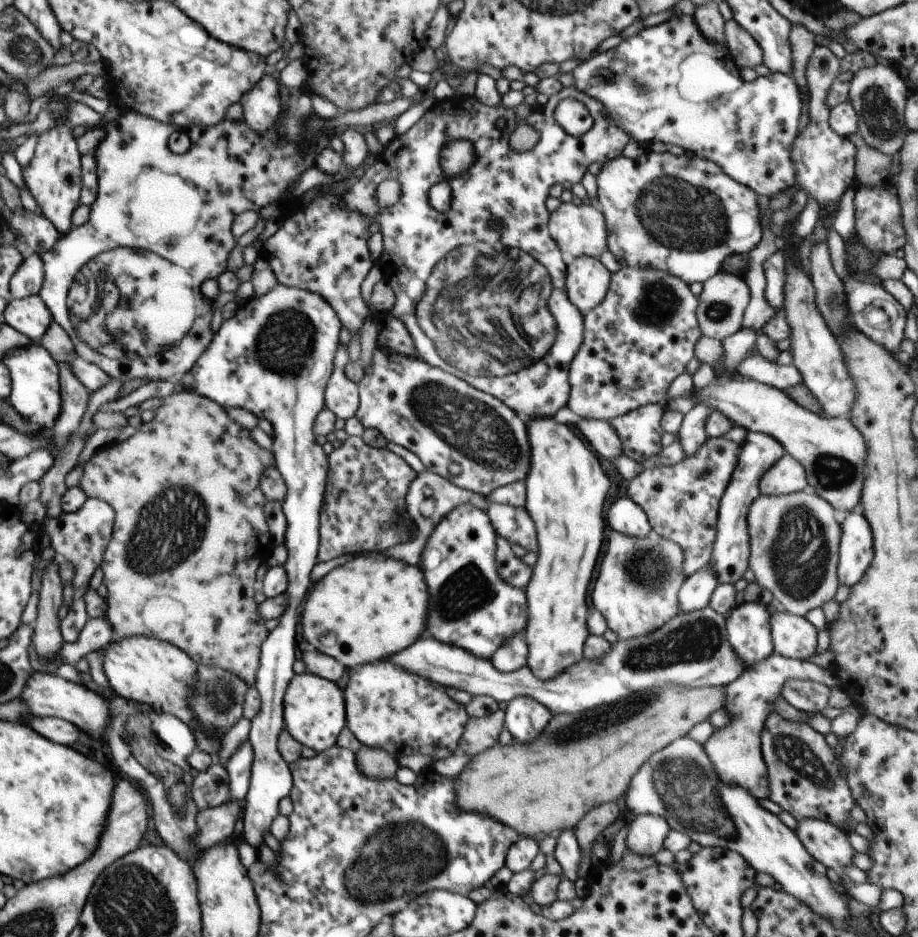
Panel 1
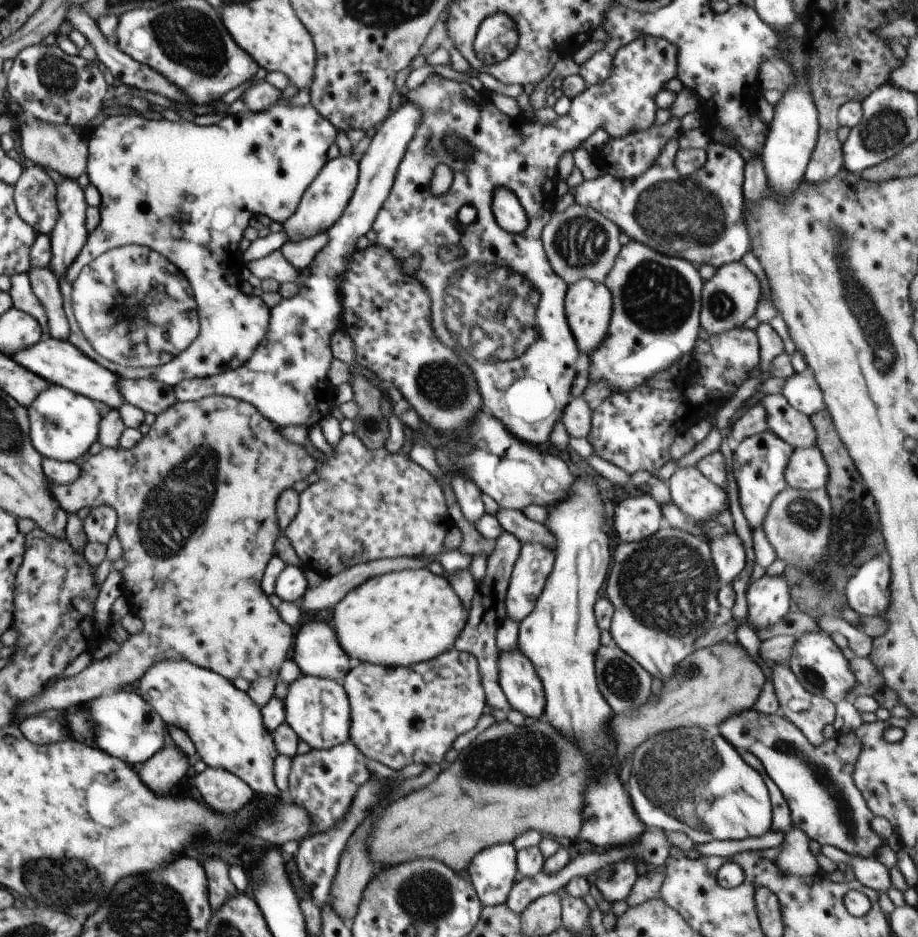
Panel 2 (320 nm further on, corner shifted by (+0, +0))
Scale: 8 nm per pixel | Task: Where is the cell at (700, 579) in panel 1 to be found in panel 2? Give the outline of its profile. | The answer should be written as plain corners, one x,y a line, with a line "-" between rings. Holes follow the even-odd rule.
735,532
728,533
712,539
709,545
720,586
734,582
746,566
746,552
740,537

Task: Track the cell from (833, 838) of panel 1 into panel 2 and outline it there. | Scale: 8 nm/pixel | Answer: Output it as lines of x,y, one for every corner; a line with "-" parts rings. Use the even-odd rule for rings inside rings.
852,857
852,868
855,878
876,892
886,893
890,887
893,887
889,868
885,867
877,858

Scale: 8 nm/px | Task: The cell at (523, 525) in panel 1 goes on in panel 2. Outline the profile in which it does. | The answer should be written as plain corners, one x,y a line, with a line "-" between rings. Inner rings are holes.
522,544
506,588
508,617
522,622
534,610
552,572
554,558
554,552
541,544

